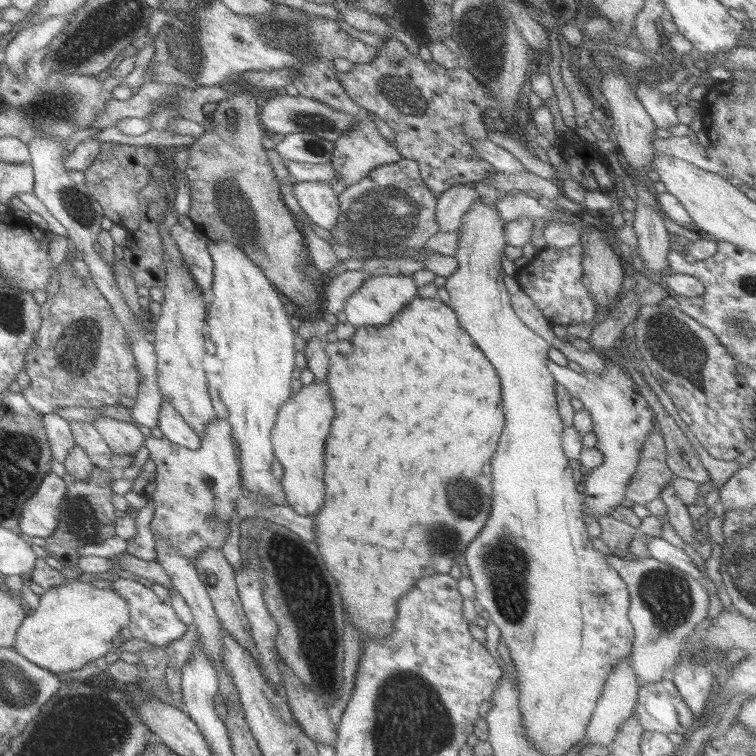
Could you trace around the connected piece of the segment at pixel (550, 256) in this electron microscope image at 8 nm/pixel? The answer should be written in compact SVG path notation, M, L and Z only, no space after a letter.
M580 244L564 249L546 247L538 250L536 256L522 268L515 278L521 289L534 301L552 325L575 325L595 319L596 301L583 282L583 249Z

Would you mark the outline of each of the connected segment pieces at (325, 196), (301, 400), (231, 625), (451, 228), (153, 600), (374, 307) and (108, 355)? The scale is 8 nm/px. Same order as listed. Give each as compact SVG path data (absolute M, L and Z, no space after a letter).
M297 182L293 186L293 194L304 214L316 226L330 230L338 223L338 215L342 210L336 187L329 186L327 182Z
M328 380L313 381L302 386L298 393L278 410L271 432L271 445L274 458L282 464L284 475L280 480L286 505L300 516L314 517L324 504L324 444L328 436L330 422L334 418L334 407L329 396Z
M206 546L206 548L198 554L198 558L196 558L195 568L197 569L200 580L204 582L207 594L210 595L213 608L215 609L221 628L235 642L238 642L239 646L242 646L247 650L247 652L251 655L251 658L255 661L261 676L264 678L264 681L270 684L270 688L281 694L280 690L276 690L276 685L269 680L269 676L267 676L267 673L261 664L261 659L259 658L256 650L257 647L255 646L248 620L246 619L241 601L239 600L239 595L237 594L235 572L232 569L232 566L230 566L230 563L226 560L226 557L224 557L222 549L210 548L210 546Z
M455 185L446 190L436 204L438 232L454 232L462 225L464 213L477 202L478 194L468 185Z
M119 578L113 582L111 589L122 595L129 605L130 621L127 625L132 639L140 640L152 647L166 647L170 642L181 638L188 626L184 625L171 607L170 602L164 603L153 590L138 581Z
M380 275L370 277L362 283L358 290L354 291L344 302L343 311L346 314L346 322L355 328L379 327L389 323L394 315L401 311L414 297L417 296L418 287L411 275Z
M69 261L58 275L58 292L47 297L41 304L42 325L34 337L34 343L26 348L24 370L30 378L27 388L22 389L24 399L38 413L54 413L58 408L80 407L98 409L119 404L122 396L136 397L138 391L138 372L135 366L131 346L120 326L110 302L100 294L96 284L89 278L78 279L73 273Z

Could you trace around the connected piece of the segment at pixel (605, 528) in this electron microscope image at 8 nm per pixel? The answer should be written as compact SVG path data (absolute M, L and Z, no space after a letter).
M612 515L600 516L597 521L601 527L598 538L608 546L614 556L626 556L629 552L629 543L634 540L637 528L615 519Z

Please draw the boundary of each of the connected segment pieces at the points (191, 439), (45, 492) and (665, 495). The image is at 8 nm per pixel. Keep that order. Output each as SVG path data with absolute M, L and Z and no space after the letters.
M166 400L158 411L158 428L163 432L163 437L170 442L190 450L198 450L201 445L201 437L194 429L178 414Z
M54 473L47 474L36 492L24 503L19 527L28 536L46 538L58 527L66 482Z
M670 484L666 485L660 491L659 497L662 502L665 502L666 508L668 508L666 517L676 534L686 544L691 545L695 550L699 550L701 534L694 528L688 509L674 493L674 487Z

